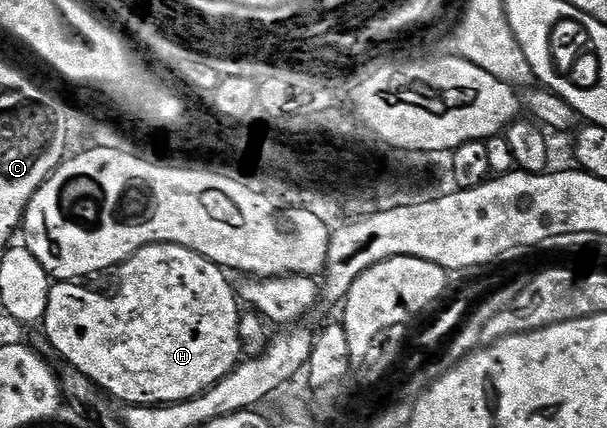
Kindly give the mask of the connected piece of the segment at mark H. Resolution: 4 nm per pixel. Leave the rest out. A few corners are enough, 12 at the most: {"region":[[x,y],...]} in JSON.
{"region":[[149,244],[114,296],[54,282],[44,327],[123,405],[235,368],[240,301],[208,258]]}

